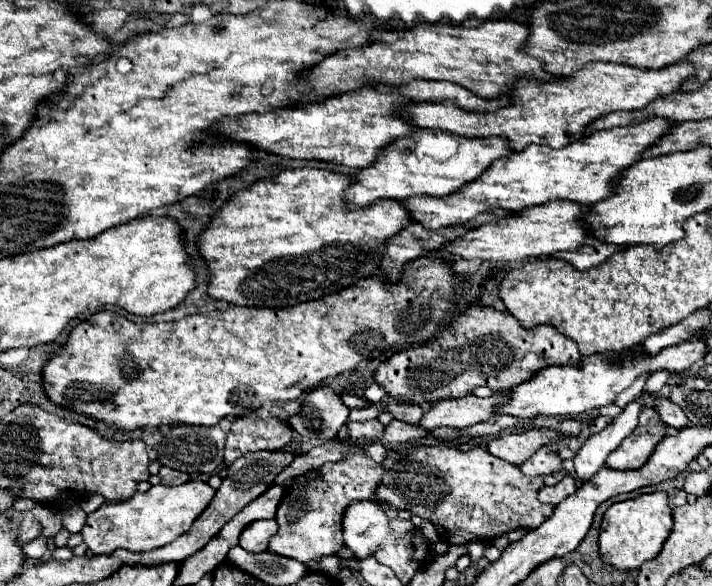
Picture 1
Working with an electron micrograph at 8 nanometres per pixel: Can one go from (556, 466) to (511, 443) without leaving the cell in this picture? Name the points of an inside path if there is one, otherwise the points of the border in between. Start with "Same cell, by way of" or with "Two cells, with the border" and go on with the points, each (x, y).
Two cells, with the border (520, 467), (532, 454), (538, 451), (538, 448), (551, 444)

